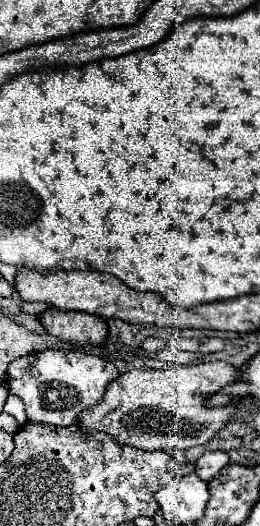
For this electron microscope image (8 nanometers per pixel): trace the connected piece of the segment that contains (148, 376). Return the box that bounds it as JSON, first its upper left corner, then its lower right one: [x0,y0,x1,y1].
[78,361,240,451]

